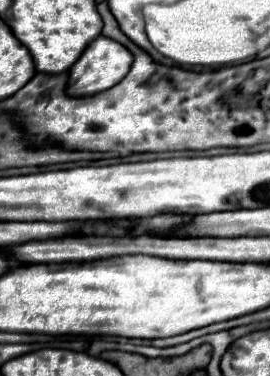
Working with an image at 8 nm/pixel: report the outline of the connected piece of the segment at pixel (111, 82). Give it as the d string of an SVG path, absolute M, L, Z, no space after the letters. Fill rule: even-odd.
M97 36L95 42L91 42L83 56L79 56L79 60L71 66L69 70L69 84L67 84L67 94L69 96L91 96L95 92L103 92L111 86L115 86L121 78L125 78L125 74L129 72L133 62L133 54L119 42L113 42L107 36Z

